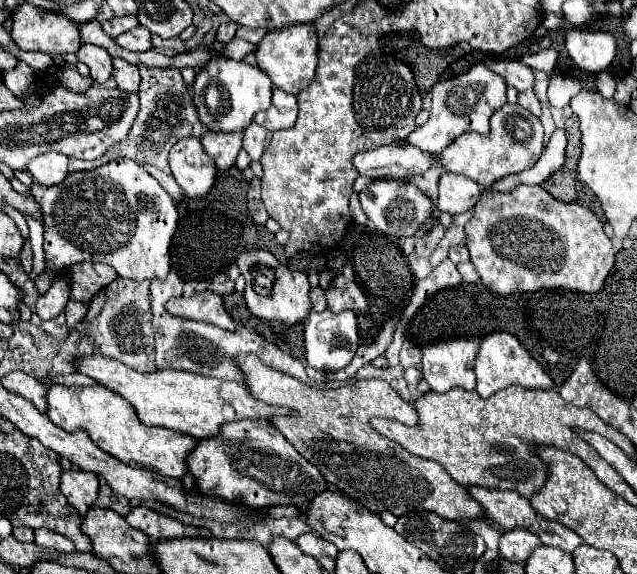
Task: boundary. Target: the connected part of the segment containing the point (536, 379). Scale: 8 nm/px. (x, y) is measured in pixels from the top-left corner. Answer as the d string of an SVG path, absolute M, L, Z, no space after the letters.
M491 333L481 341L477 357L475 357L475 375L477 375L475 389L477 389L479 397L483 397L483 399L491 397L493 393L497 393L509 385L521 385L521 387L529 387L529 389L555 387L551 377L541 369L541 365L509 333Z

